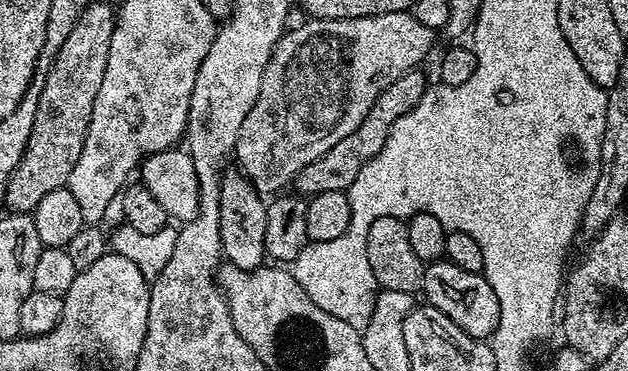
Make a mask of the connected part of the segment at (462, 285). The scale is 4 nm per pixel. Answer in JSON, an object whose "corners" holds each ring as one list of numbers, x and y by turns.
{"corners":[[444,258,434,260,425,269,424,292,429,299,426,300,428,307,451,318,451,322,455,322,463,334,471,334,471,338,488,341,499,326,499,298,495,298,495,290,491,290,482,273,459,270,459,266]]}

